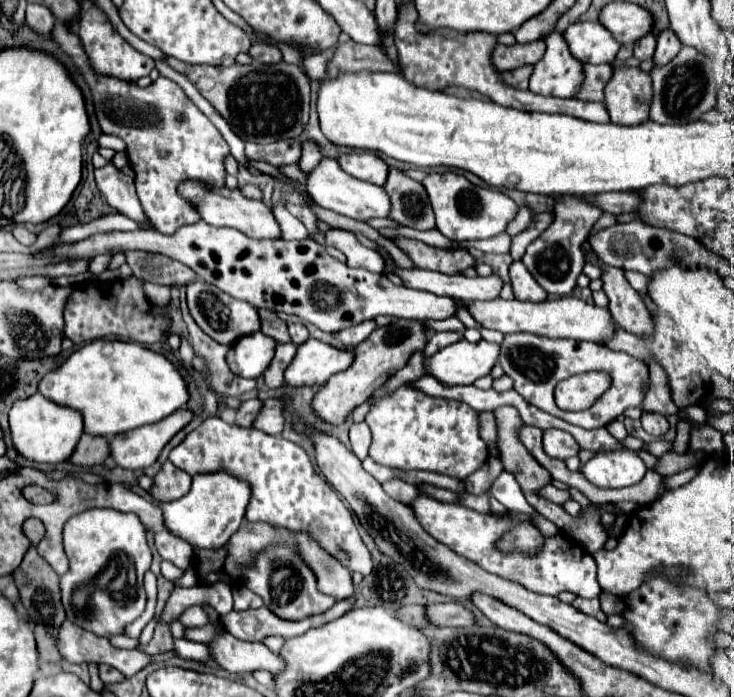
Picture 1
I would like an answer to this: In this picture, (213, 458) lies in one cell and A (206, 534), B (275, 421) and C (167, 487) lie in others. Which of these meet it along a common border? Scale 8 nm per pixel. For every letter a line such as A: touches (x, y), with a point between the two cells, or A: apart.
A: touches (236, 477)
B: touches (264, 431)
C: touches (180, 468)

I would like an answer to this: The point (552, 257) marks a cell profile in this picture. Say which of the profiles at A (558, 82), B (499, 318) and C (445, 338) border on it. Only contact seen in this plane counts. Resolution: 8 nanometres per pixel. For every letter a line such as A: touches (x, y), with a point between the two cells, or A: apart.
A: apart
B: touches (562, 296)
C: apart

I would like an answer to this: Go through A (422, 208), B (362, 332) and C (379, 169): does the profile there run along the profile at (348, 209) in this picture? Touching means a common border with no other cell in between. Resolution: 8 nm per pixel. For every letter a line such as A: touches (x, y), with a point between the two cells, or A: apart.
A: touches (388, 199)
B: apart
C: touches (355, 177)

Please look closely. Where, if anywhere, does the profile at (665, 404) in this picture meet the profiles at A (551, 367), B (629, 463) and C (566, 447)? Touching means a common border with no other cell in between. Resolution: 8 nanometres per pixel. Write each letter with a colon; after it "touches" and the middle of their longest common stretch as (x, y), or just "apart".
A: touches (649, 372)
B: apart
C: apart

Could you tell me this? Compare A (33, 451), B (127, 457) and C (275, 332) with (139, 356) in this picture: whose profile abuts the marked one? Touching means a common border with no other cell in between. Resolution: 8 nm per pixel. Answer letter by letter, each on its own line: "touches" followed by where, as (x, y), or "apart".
A: touches (65, 406)
B: touches (147, 424)
C: apart

